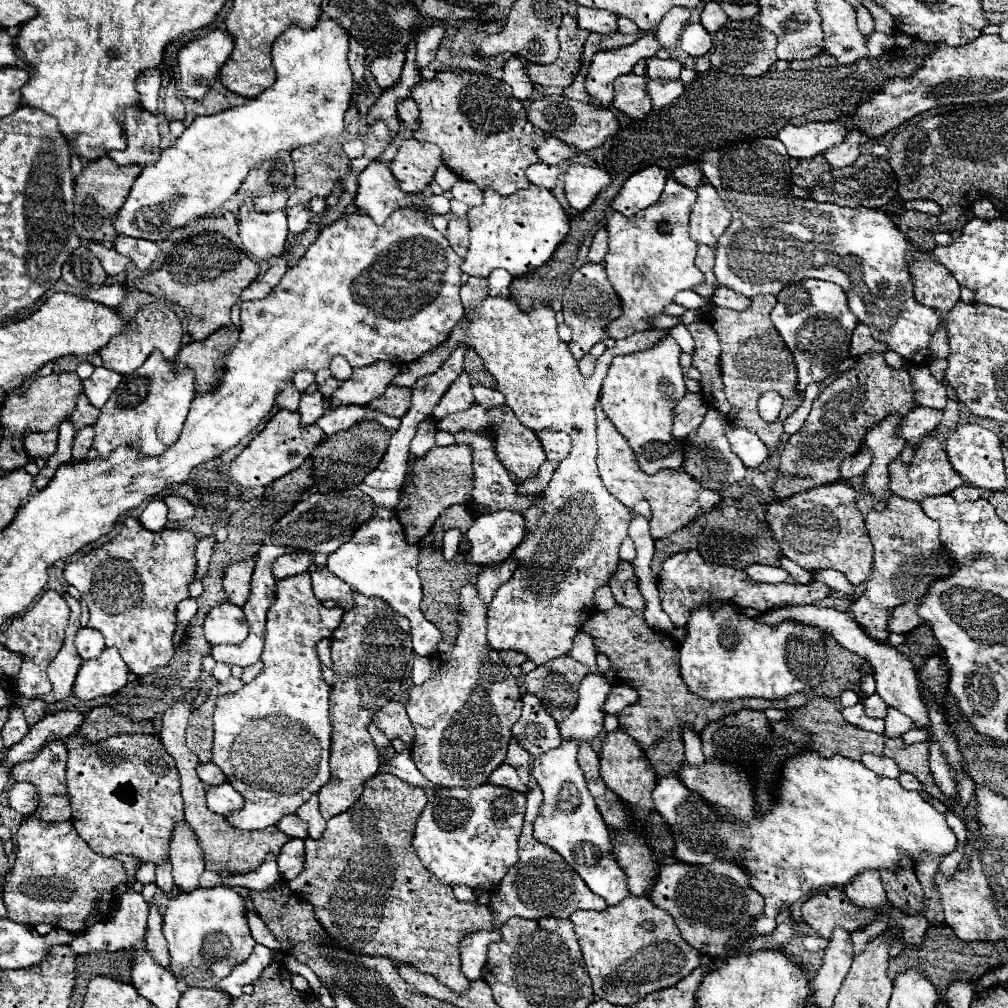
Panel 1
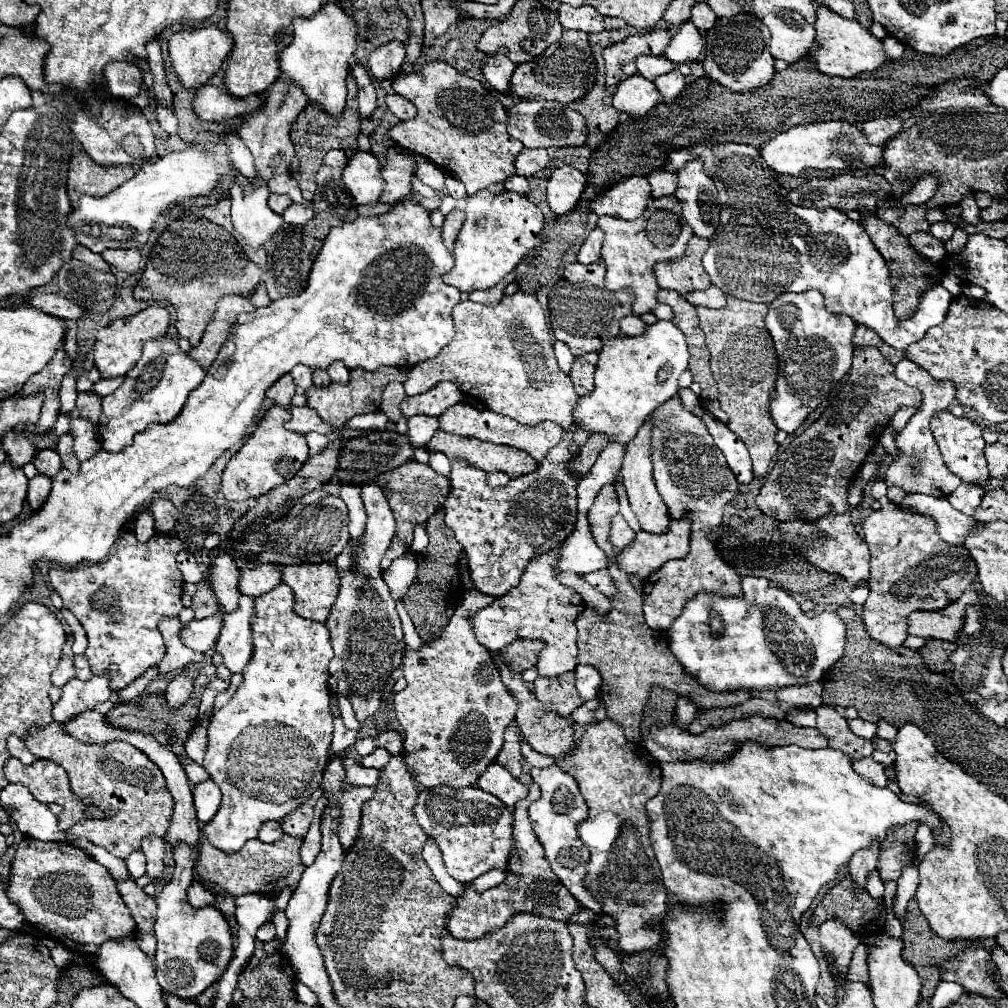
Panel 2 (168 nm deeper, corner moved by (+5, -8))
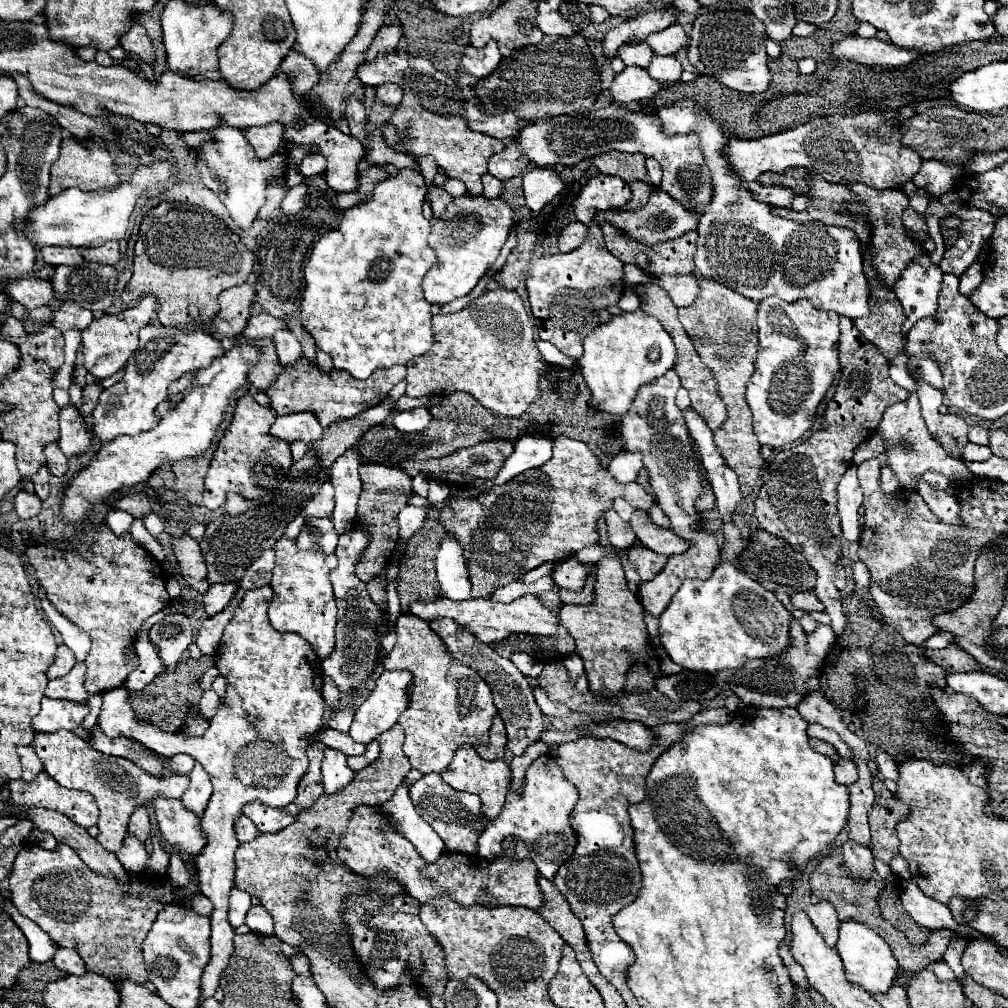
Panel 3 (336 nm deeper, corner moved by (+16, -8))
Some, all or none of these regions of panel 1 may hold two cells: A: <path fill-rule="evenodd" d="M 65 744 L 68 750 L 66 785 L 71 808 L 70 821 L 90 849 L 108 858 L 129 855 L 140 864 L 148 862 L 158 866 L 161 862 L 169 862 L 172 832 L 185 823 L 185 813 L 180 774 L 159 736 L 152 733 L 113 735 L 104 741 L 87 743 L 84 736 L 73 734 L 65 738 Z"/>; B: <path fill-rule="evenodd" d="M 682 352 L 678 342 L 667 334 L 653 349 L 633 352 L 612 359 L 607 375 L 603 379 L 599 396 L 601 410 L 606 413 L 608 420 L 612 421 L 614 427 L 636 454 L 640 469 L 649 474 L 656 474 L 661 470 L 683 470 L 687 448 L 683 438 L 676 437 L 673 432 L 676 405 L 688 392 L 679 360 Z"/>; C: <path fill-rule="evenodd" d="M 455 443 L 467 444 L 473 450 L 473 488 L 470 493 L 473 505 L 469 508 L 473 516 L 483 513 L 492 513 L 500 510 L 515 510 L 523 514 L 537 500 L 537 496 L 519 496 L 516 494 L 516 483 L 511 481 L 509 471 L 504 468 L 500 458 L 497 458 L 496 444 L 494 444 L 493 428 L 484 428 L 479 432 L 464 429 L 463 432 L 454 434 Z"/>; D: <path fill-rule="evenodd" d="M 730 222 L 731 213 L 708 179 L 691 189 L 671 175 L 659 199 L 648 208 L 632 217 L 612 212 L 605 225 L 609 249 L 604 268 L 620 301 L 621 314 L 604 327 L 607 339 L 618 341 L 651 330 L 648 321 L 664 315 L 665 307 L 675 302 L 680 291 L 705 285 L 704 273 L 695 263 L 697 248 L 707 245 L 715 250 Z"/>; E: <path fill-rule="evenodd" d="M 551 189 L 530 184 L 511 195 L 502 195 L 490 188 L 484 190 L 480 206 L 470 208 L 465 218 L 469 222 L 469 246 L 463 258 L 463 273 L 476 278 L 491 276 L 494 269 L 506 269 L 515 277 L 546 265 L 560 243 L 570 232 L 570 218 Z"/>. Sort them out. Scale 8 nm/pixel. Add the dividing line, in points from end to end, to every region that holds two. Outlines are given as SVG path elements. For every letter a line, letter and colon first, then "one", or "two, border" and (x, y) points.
A: one
B: one
C: one
D: two, border (695, 189), (696, 197), (692, 203), (688, 219), (688, 234), (698, 245)
E: one

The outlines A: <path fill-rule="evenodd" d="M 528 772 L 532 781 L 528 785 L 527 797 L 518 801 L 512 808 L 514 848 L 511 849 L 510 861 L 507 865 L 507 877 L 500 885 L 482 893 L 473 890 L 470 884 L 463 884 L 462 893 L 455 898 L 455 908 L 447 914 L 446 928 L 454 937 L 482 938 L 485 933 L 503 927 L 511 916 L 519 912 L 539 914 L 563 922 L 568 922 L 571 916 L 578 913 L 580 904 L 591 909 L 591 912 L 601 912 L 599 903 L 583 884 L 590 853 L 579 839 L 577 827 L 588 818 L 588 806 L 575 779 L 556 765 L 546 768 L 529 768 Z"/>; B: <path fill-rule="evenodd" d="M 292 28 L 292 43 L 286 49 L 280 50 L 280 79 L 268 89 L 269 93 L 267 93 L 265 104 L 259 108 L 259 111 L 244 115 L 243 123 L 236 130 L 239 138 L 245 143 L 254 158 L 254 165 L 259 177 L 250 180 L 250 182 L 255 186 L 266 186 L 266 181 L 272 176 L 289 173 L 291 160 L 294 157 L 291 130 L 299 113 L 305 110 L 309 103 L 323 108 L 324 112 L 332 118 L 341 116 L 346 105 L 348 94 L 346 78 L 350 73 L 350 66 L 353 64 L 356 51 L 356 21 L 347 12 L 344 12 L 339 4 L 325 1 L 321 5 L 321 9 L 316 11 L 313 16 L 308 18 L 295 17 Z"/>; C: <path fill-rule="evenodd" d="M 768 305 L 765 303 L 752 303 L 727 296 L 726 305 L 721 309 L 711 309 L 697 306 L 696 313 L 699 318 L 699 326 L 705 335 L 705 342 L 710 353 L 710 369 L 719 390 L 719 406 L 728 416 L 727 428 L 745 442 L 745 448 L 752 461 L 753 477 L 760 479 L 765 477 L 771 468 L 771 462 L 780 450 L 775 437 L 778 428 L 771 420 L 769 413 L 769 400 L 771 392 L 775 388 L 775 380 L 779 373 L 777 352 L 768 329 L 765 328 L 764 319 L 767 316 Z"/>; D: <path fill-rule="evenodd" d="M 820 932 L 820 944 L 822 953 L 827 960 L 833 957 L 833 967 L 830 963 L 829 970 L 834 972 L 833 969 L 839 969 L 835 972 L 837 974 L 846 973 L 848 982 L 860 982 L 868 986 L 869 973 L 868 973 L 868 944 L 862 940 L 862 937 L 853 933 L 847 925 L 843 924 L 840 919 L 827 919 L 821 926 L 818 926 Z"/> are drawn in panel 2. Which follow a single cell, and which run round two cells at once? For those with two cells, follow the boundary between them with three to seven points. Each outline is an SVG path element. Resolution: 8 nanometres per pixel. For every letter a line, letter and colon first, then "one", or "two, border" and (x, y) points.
A: two, border (532, 781), (540, 792), (540, 797), (527, 808), (532, 831), (552, 872), (580, 903)
B: two, border (280, 79), (287, 78), (296, 83), (303, 90), (309, 102)
C: one
D: two, border (862, 940), (854, 948), (845, 972)

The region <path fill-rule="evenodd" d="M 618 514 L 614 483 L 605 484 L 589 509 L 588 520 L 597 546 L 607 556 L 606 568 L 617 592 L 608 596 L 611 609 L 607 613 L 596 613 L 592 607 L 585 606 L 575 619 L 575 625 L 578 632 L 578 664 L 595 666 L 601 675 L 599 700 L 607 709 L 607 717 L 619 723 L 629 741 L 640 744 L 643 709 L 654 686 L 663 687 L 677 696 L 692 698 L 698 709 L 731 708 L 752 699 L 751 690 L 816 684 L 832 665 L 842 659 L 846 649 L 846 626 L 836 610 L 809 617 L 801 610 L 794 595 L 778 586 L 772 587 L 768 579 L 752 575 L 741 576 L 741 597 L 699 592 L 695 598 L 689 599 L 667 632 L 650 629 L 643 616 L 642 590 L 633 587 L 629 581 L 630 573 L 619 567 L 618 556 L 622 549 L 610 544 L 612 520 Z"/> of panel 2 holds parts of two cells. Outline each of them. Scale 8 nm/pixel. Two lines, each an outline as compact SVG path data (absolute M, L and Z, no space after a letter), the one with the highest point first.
M614 483L605 484L589 509L588 520L597 546L607 556L606 568L617 592L608 596L611 609L607 613L596 613L592 607L585 606L583 612L575 619L578 632L577 660L578 664L595 666L602 678L599 700L607 709L607 717L619 723L626 739L640 744L643 735L643 709L654 686L663 687L677 696L692 698L698 709L731 708L747 702L752 696L750 690L745 689L738 692L712 692L712 689L703 688L695 676L687 673L677 657L671 653L666 632L650 629L645 624L642 590L633 587L629 581L630 573L619 567L618 556L622 549L610 544L612 520L618 514L619 503Z
M752 575L741 576L741 597L724 597L713 593L699 592L697 596L691 597L685 604L681 615L673 621L673 624L666 632L671 653L677 657L677 660L686 669L687 673L695 676L703 688L712 689L712 692L738 692L745 690L765 690L769 687L786 688L793 685L809 685L820 682L832 665L835 665L839 659L842 659L846 649L846 626L840 619L836 610L825 611L817 614L815 617L809 617L801 610L801 606L794 598L794 595L784 591L778 586L772 587L768 579L754 577Z

